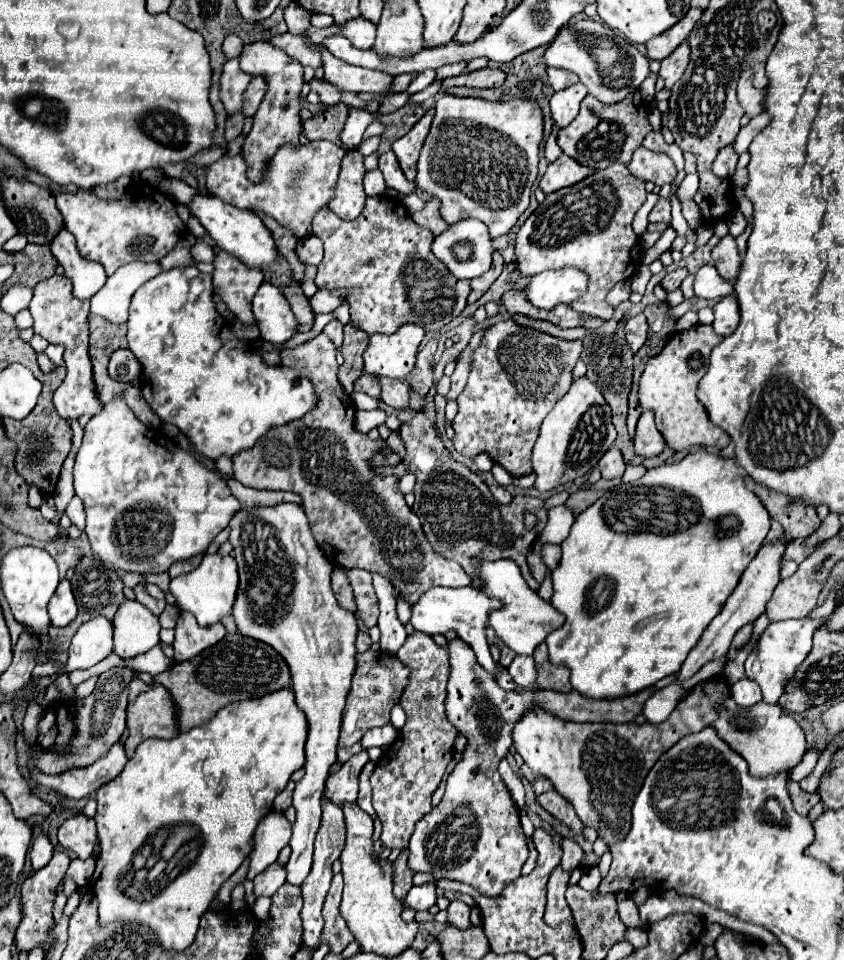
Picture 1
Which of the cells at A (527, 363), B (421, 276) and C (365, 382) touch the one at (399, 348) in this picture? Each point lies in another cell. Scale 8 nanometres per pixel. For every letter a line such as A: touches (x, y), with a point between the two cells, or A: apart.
A: apart
B: touches (398, 327)
C: touches (370, 374)

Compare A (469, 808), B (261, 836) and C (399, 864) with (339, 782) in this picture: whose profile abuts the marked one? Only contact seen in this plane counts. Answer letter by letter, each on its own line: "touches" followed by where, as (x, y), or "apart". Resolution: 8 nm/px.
A: apart
B: apart
C: apart

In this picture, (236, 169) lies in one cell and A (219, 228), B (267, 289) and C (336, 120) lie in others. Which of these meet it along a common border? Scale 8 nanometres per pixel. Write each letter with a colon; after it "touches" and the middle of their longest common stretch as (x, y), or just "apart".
A: touches (230, 203)
B: apart
C: touches (329, 141)

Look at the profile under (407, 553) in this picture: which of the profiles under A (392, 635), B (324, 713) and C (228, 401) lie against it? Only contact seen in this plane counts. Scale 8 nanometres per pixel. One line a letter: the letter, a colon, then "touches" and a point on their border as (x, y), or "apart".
A: touches (387, 579)
B: touches (314, 537)
C: touches (292, 419)

